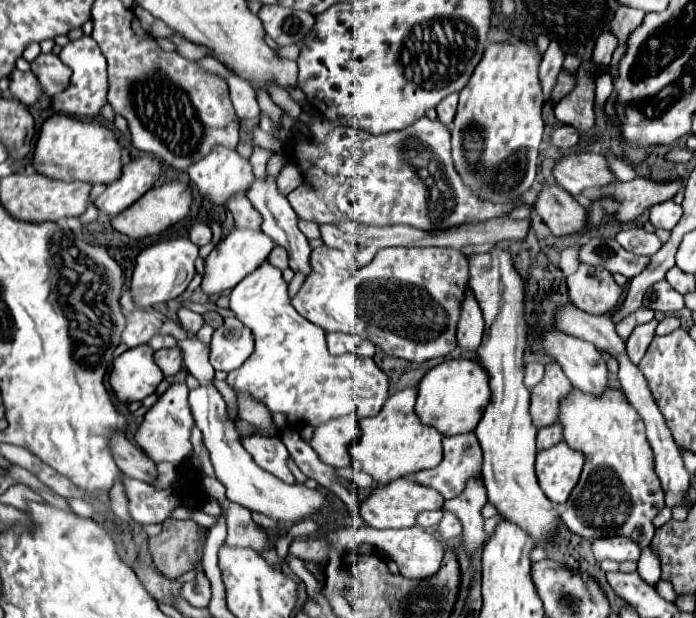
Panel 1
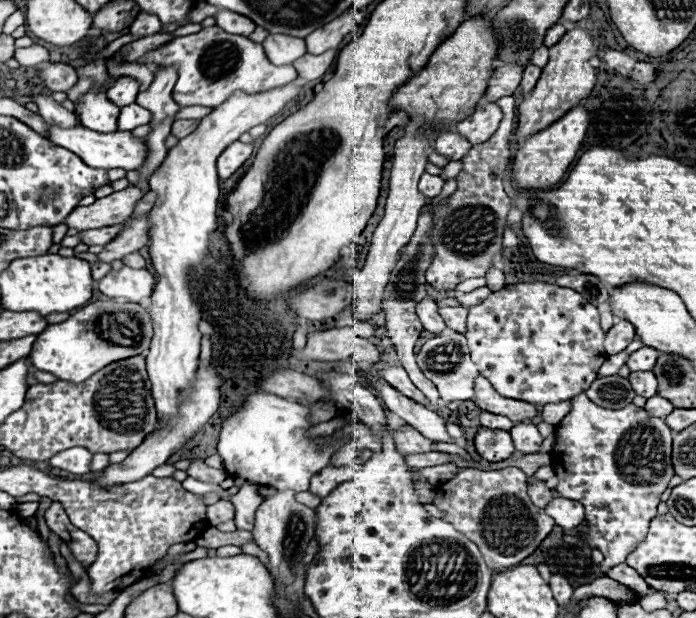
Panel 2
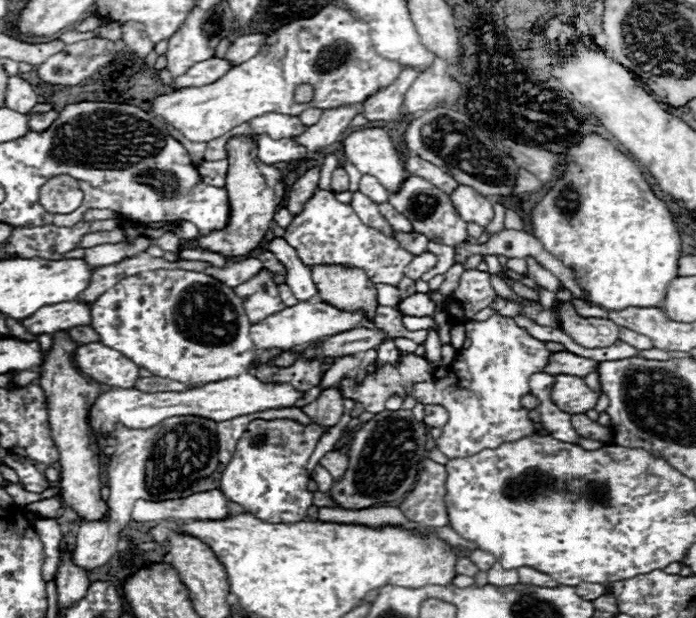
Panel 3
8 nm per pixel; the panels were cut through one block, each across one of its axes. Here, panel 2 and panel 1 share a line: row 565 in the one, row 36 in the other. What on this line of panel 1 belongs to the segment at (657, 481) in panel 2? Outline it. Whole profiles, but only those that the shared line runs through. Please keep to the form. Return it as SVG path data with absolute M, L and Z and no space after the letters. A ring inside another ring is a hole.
M610 30L602 32L596 46L594 46L594 54L592 54L592 60L598 64L598 66L610 66L610 60L612 60L612 54L614 50L618 48L618 36Z

